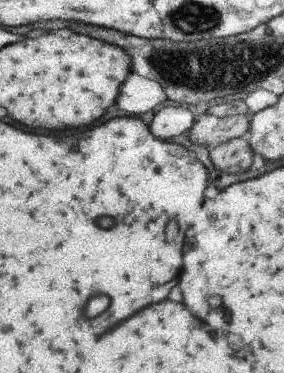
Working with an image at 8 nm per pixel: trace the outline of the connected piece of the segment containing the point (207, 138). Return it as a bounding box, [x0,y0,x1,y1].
[189,112,249,152]

